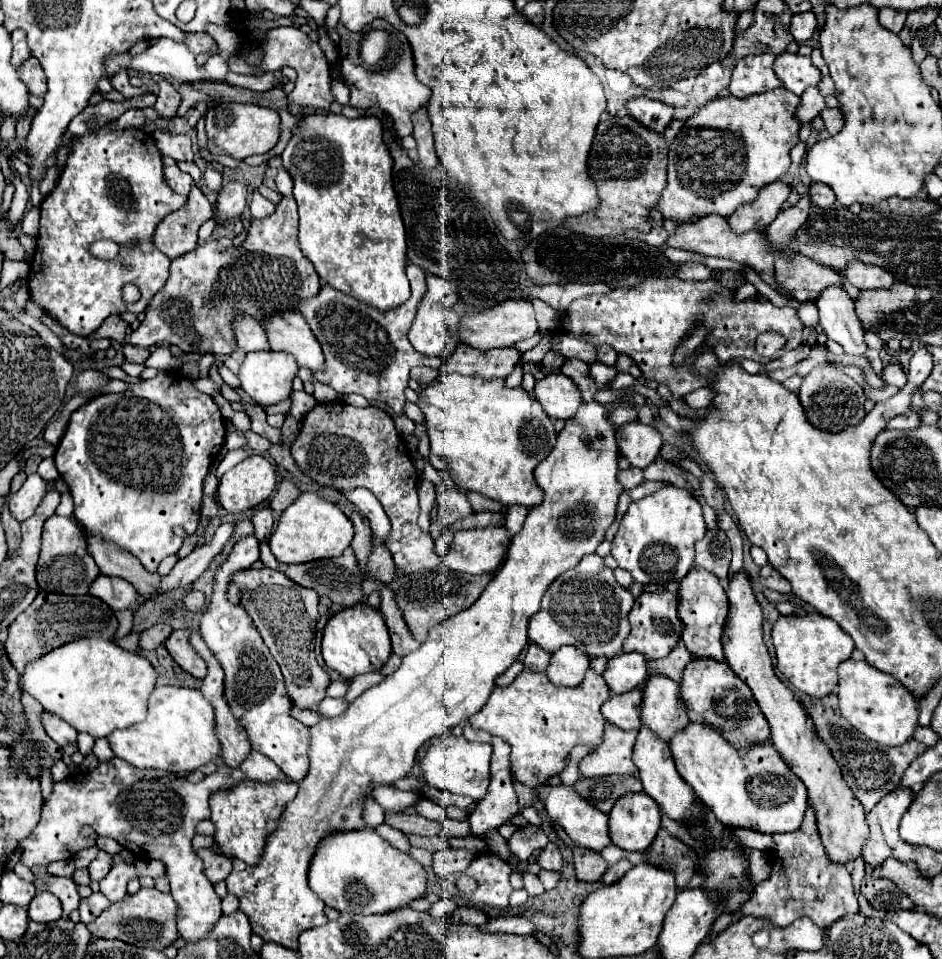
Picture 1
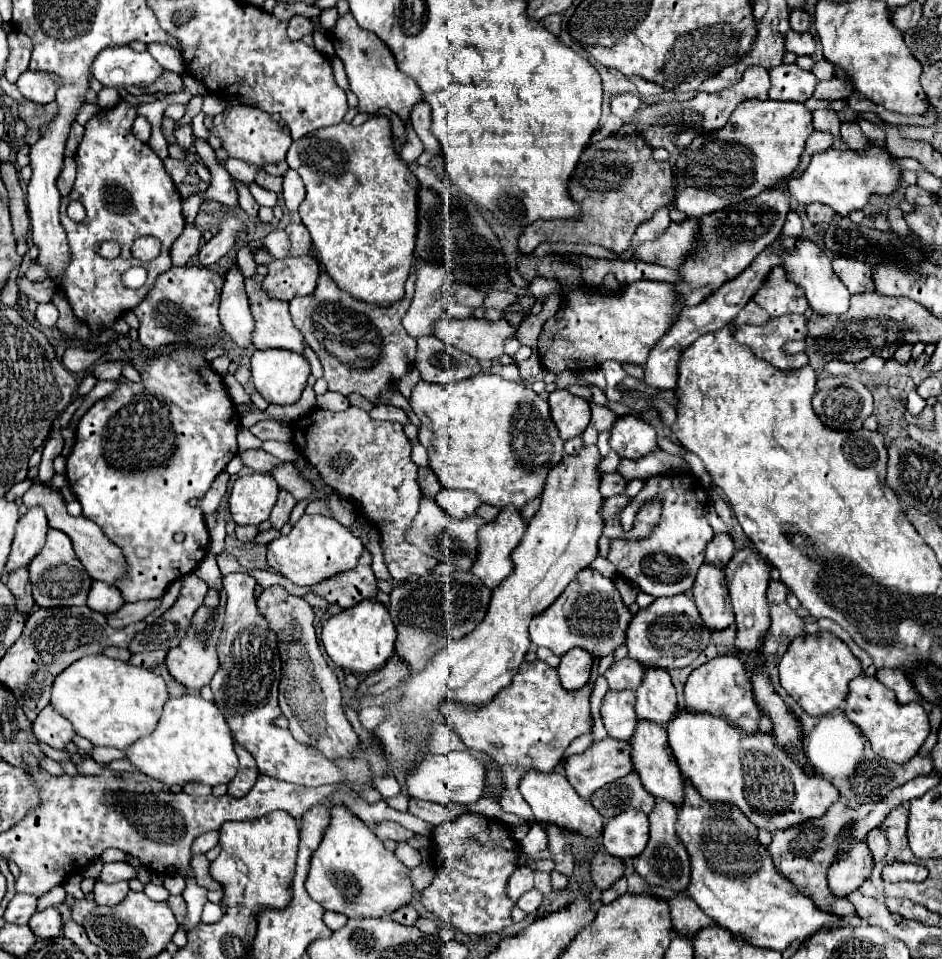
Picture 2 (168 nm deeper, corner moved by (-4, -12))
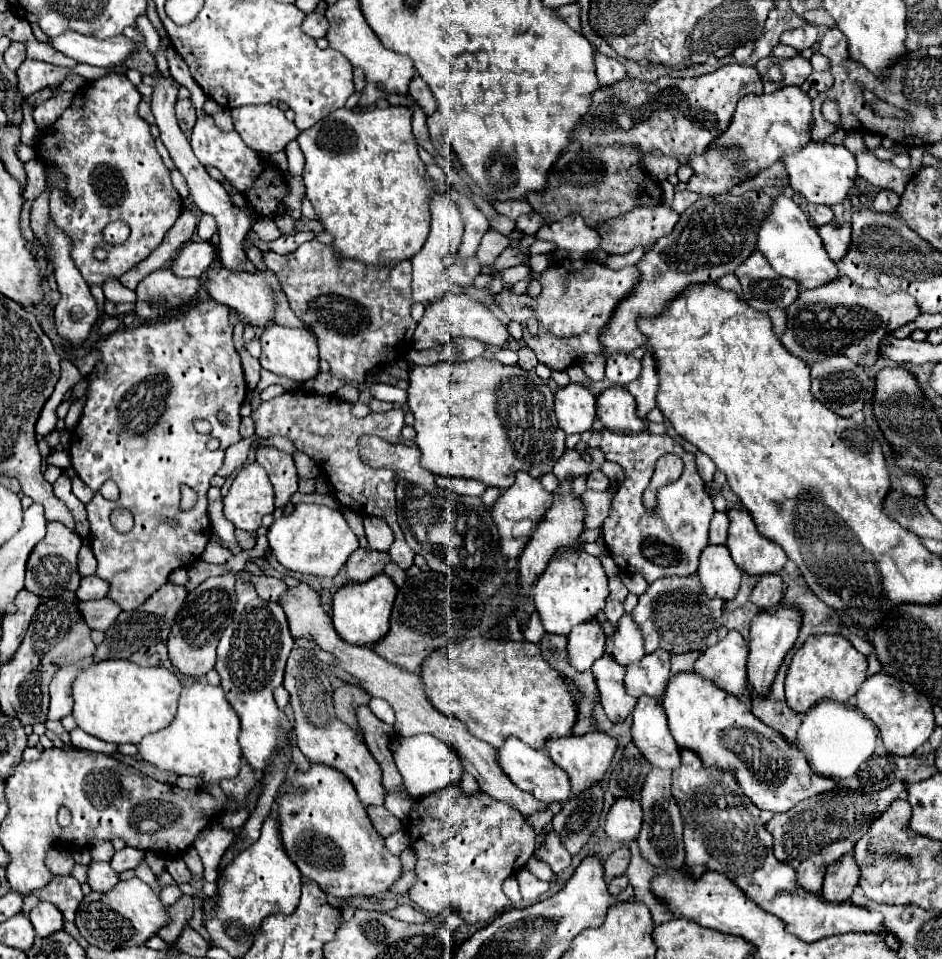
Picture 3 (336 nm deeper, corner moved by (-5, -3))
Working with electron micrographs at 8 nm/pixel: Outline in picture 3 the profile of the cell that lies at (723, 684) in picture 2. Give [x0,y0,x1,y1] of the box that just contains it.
[694,631,748,697]

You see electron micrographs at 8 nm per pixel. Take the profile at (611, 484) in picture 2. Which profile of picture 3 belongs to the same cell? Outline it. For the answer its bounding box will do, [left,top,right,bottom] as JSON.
[586,471,608,491]

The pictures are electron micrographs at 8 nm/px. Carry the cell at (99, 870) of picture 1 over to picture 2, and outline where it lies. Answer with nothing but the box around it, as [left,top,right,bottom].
[99,862,135,884]

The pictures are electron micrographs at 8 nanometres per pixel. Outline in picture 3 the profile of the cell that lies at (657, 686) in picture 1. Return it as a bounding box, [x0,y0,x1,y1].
[624,651,670,697]

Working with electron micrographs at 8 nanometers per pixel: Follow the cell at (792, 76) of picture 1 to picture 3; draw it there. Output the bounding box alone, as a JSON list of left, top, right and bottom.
[756,55,812,93]

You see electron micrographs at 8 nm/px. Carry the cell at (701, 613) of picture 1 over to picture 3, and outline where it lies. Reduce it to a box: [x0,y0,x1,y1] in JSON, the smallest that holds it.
[698,545,742,601]

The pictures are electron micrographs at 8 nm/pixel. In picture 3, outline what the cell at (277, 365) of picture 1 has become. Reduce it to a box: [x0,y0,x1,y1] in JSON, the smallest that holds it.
[260,323,318,383]

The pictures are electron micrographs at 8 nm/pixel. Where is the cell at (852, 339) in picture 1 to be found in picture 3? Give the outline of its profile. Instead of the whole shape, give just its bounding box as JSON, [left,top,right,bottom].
[758,195,838,289]

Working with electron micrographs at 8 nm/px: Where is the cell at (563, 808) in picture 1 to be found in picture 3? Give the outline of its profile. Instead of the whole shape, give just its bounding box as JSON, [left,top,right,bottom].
[496,737,570,803]

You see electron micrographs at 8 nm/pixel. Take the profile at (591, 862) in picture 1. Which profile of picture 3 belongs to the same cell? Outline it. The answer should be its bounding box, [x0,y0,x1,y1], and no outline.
[604,847,630,879]

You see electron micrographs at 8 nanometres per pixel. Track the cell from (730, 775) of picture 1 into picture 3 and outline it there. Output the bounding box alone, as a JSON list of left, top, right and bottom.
[662,671,836,813]

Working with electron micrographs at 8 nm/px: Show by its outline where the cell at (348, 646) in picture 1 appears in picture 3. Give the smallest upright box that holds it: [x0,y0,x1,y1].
[332,573,396,645]

